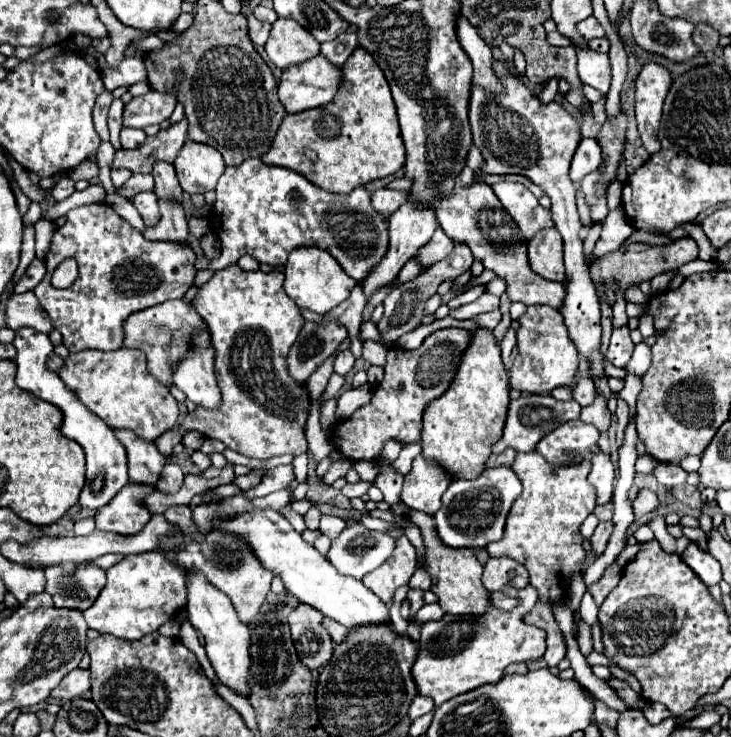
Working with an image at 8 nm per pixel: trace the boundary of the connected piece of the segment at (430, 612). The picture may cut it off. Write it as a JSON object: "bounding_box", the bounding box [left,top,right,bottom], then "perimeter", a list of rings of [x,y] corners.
{"bounding_box":[417,603,443,623],"perimeter":[[[439,603],[425,605],[425,607],[417,613],[417,619],[419,619],[421,623],[425,623],[425,621],[437,621],[437,619],[441,619],[441,617],[443,617],[443,611],[441,611]]]}

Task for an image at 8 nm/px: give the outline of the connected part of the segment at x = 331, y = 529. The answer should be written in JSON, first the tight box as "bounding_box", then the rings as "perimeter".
{"bounding_box":[319,514,346,540],"perimeter":[[[323,514],[320,519],[319,530],[331,540],[336,539],[346,527],[346,522],[339,517]]]}

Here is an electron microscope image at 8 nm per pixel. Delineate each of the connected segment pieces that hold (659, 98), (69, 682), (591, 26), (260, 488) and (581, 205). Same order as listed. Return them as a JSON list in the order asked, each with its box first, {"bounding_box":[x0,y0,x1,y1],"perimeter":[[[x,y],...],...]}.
[{"bounding_box":[635,63,671,153],"perimeter":[[[647,63],[635,81],[637,127],[647,153],[657,153],[661,149],[657,133],[659,133],[663,101],[667,97],[669,87],[671,87],[671,75],[663,65],[657,63]]]},{"bounding_box":[51,669,91,701],"perimeter":[[[73,669],[63,677],[63,681],[57,685],[57,691],[53,691],[51,697],[69,701],[69,699],[77,699],[77,697],[85,695],[89,689],[91,689],[89,669]]]},{"bounding_box":[577,17,605,41],"perimeter":[[[589,17],[589,19],[585,19],[585,21],[581,21],[579,25],[577,25],[577,29],[581,31],[581,35],[589,41],[589,39],[595,39],[595,37],[605,37],[605,31],[603,31],[603,27],[599,25],[599,21],[595,19],[595,17]]]},{"bounding_box":[243,465,295,499],"perimeter":[[[279,465],[279,467],[269,469],[269,471],[263,475],[261,483],[259,483],[257,487],[245,491],[243,495],[245,495],[247,499],[265,497],[265,495],[269,495],[269,493],[273,493],[273,491],[279,491],[279,489],[289,487],[289,483],[291,483],[293,479],[295,479],[293,467],[291,467],[291,465]]]},{"bounding_box":[576,189,590,227],"perimeter":[[[580,189],[576,193],[576,201],[580,219],[586,227],[589,227],[590,209],[585,201],[585,196],[583,195],[583,192]]]}]

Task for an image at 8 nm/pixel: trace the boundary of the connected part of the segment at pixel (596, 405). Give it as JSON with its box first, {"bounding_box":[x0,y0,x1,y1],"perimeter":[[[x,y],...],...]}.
{"bounding_box":[581,389,611,431],"perimeter":[[[595,389],[595,401],[581,411],[581,421],[595,425],[599,431],[607,431],[611,423],[611,413],[607,409],[607,397]]]}

